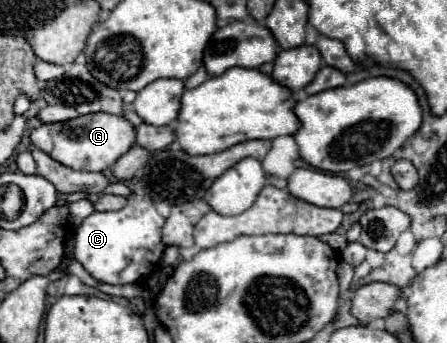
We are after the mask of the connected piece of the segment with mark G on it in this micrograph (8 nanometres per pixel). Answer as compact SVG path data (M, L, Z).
M92 113L70 119L66 123L40 125L30 133L30 139L38 149L42 149L44 153L48 153L66 167L82 171L104 171L112 167L136 143L136 129L122 115Z

